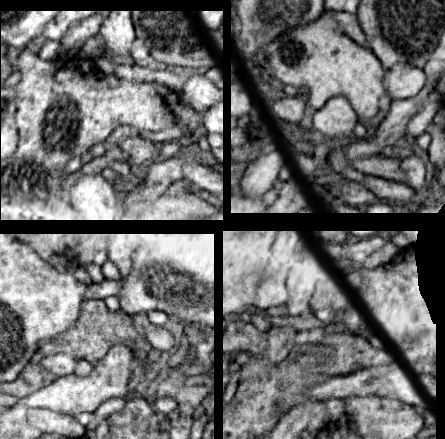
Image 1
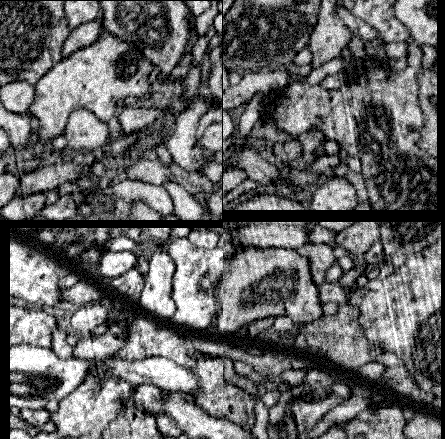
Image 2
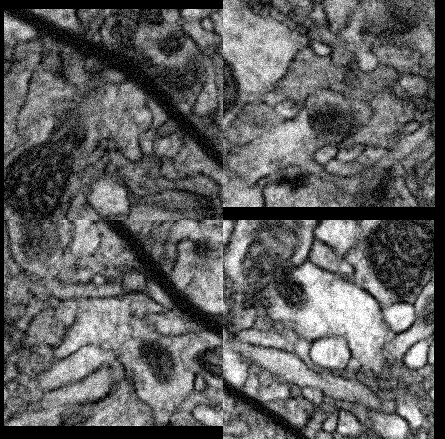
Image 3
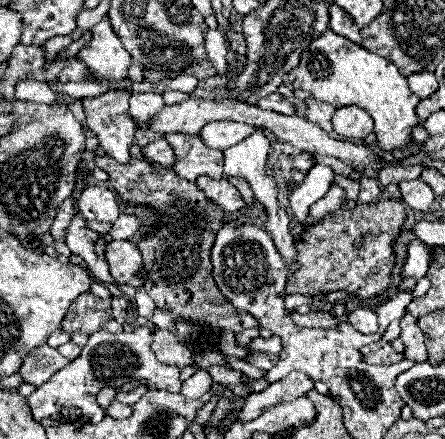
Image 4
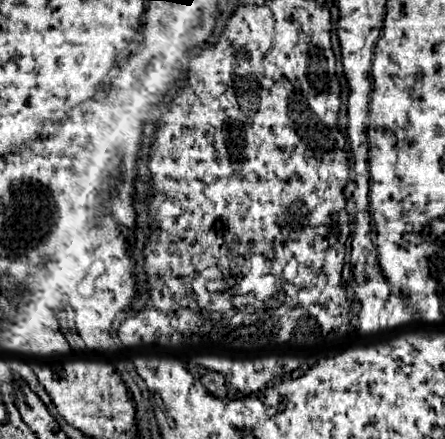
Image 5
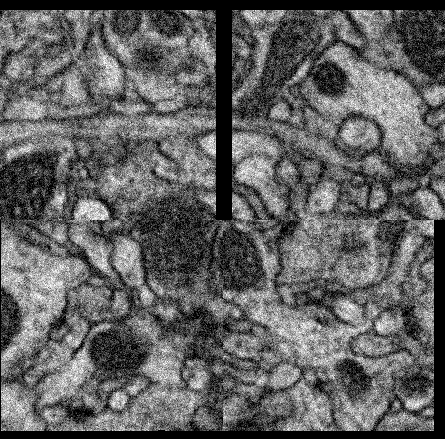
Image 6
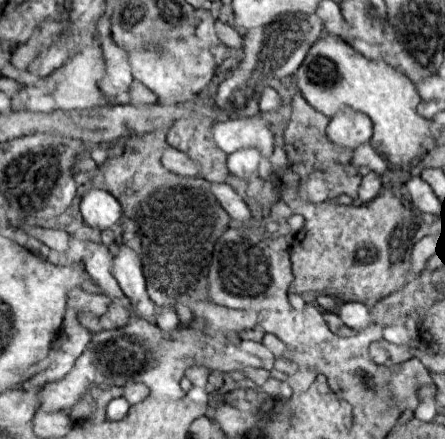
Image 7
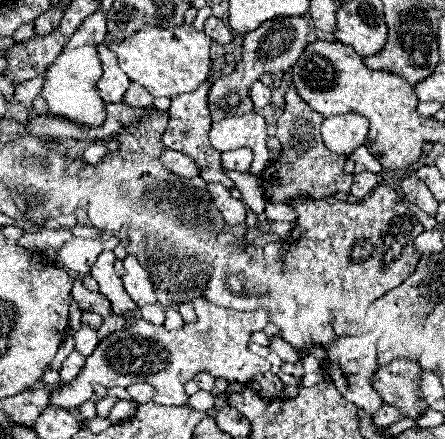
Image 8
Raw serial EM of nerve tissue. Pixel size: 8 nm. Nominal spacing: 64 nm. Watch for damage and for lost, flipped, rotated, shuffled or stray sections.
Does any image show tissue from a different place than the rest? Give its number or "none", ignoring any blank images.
5

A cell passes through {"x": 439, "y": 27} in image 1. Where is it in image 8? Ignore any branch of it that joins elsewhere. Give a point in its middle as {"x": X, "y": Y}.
{"x": 412, "y": 52}

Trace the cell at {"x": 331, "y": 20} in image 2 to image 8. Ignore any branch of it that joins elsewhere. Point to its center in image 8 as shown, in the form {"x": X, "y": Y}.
{"x": 113, "y": 87}

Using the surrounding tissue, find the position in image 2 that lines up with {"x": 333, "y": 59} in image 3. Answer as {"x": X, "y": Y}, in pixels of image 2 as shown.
{"x": 319, "y": 319}

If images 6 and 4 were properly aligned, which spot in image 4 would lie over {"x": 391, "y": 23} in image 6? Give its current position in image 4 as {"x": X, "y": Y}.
{"x": 382, "y": 14}

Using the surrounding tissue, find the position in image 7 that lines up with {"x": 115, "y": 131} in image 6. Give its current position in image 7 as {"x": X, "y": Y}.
{"x": 122, "y": 122}

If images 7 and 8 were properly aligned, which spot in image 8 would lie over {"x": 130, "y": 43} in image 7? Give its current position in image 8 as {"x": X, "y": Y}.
{"x": 125, "y": 41}

